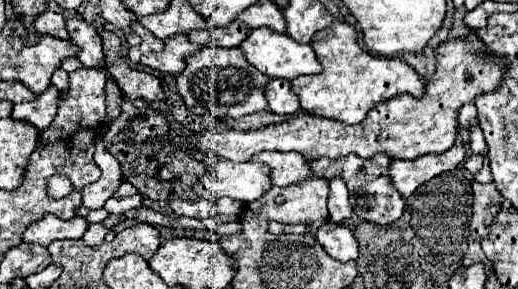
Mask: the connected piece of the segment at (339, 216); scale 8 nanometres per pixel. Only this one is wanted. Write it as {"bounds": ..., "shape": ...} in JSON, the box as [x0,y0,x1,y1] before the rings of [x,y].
{"bounds":[329,177,353,223],"shape":[[[341,177],[329,179],[329,215],[333,223],[341,223],[343,219],[349,219],[353,209],[349,205],[349,193],[345,187],[345,181]]]}

